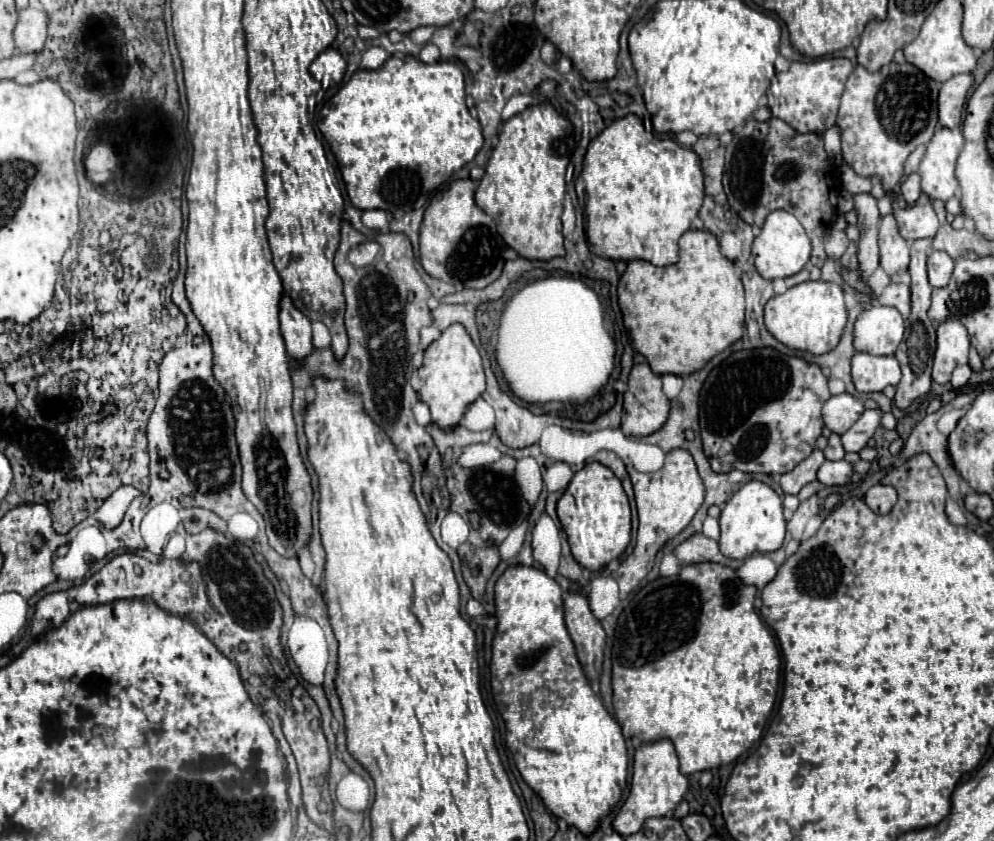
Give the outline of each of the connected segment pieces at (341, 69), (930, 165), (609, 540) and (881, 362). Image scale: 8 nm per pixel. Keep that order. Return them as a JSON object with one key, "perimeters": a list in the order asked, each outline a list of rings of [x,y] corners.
{"perimeters":[[[[329,47],[317,55],[317,59],[311,63],[309,71],[317,81],[321,81],[322,88],[327,90],[329,87],[341,83],[345,74],[345,67],[347,67],[347,63],[339,55],[339,51]]],[[[939,127],[927,145],[919,165],[921,187],[931,199],[947,201],[955,195],[959,183],[955,177],[955,163],[963,149],[961,129]]],[[[587,463],[581,471],[577,471],[569,483],[569,487],[565,489],[563,497],[557,503],[557,515],[559,521],[567,533],[569,539],[569,547],[573,557],[577,559],[577,563],[589,571],[601,571],[607,567],[609,561],[617,559],[629,545],[631,539],[631,509],[629,509],[629,501],[627,495],[623,491],[621,481],[615,477],[615,473],[601,465],[601,463]]],[[[855,353],[851,359],[851,379],[857,391],[883,391],[887,385],[897,385],[901,369],[895,357],[875,357],[869,353]]]]}

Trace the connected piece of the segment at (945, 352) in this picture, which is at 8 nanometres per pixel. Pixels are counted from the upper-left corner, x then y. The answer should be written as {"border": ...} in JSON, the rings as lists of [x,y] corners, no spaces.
{"border":[[[945,319],[937,327],[937,347],[933,357],[933,381],[949,383],[957,365],[967,365],[969,335],[967,327],[957,319]]]}

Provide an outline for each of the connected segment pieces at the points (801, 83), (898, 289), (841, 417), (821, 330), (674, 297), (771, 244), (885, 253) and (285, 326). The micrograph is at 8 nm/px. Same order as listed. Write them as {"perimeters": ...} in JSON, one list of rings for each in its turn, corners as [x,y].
{"perimeters":[[[[845,57],[817,59],[817,61],[793,61],[787,73],[777,73],[767,92],[768,107],[773,115],[789,123],[797,133],[825,131],[835,125],[839,99],[853,65]]],[[[891,283],[877,299],[879,305],[889,305],[889,307],[895,307],[905,319],[909,317],[909,311],[911,311],[911,291],[907,285],[897,285],[897,283]]],[[[841,393],[841,395],[833,395],[825,401],[823,421],[825,421],[825,427],[829,427],[833,433],[843,435],[859,419],[859,415],[863,411],[865,411],[865,407],[857,397],[849,395],[849,393]]],[[[805,281],[783,295],[773,295],[765,305],[765,327],[767,331],[787,345],[789,349],[809,351],[813,355],[823,355],[831,351],[843,333],[847,323],[847,307],[843,301],[843,289],[827,281]]],[[[689,229],[679,239],[679,261],[669,267],[655,267],[647,261],[629,261],[625,273],[619,279],[619,307],[623,321],[631,333],[631,345],[639,351],[655,375],[691,375],[703,369],[709,359],[723,353],[729,345],[743,337],[745,319],[745,297],[743,285],[735,271],[735,263],[723,257],[719,241],[711,231]]],[[[783,209],[771,211],[771,215],[767,215],[767,219],[765,219],[761,233],[753,241],[753,257],[755,257],[755,267],[757,267],[759,275],[769,281],[773,281],[777,277],[791,277],[807,265],[809,255],[811,255],[811,243],[807,239],[805,229],[795,219],[795,215],[791,215],[789,211],[783,211]]],[[[891,213],[881,219],[879,253],[881,253],[881,267],[885,269],[887,275],[893,275],[897,271],[907,271],[909,243],[899,235],[895,217]]],[[[283,293],[279,305],[279,323],[281,335],[285,339],[285,347],[291,359],[303,359],[313,351],[311,337],[311,321],[291,303],[291,297]]]]}

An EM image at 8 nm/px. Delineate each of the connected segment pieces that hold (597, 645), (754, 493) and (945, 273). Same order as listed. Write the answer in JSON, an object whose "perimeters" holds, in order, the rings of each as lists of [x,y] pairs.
{"perimeters":[[[[569,593],[565,597],[565,623],[587,677],[597,679],[601,675],[605,631],[599,619],[595,619],[591,613],[587,597],[583,593]]],[[[749,481],[737,489],[737,493],[723,505],[719,515],[721,539],[719,547],[723,555],[731,559],[745,559],[753,553],[777,551],[785,539],[785,519],[783,519],[783,503],[781,497],[761,481]]],[[[933,251],[927,259],[927,273],[931,287],[945,287],[953,273],[953,259],[945,251]]]]}

